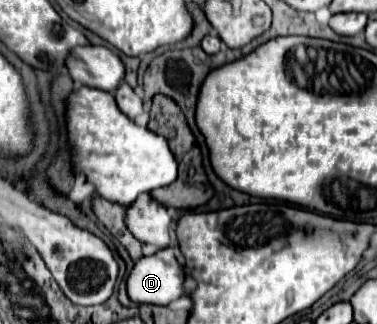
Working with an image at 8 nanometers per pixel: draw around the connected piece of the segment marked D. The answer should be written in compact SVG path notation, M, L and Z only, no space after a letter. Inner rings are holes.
M172 248L140 258L128 276L128 296L138 304L168 306L184 294L184 270Z

